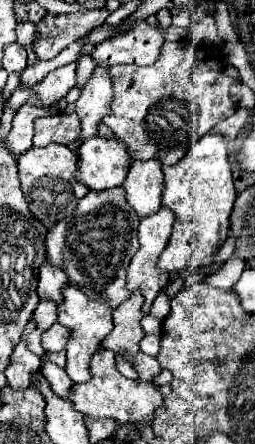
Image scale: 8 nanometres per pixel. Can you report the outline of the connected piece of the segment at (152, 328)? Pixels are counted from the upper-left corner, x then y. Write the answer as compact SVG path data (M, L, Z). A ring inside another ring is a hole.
M145 316L145 318L141 320L141 328L143 328L147 334L161 334L163 320L161 320L161 318L153 318L153 316Z

